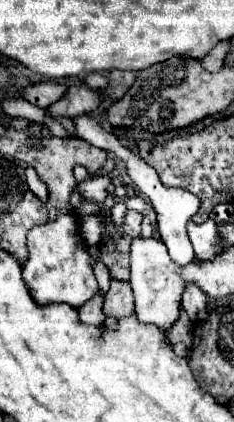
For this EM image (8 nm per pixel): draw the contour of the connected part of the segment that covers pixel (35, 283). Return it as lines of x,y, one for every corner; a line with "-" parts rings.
72,213
60,215
56,221
38,225
28,233
28,261
22,269
24,283
28,283
30,295
38,305
66,303
74,309
82,307
96,291
96,279
90,267
90,255
80,245
82,237
78,233
76,217

